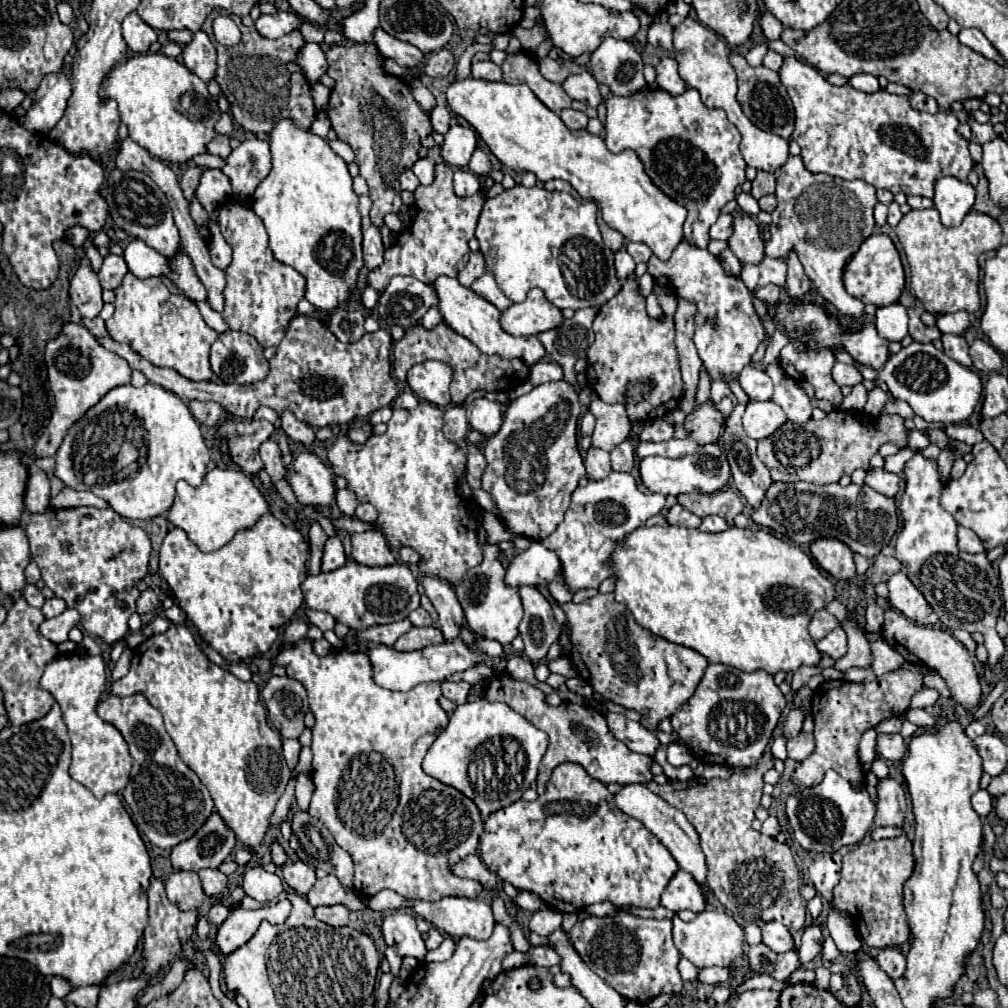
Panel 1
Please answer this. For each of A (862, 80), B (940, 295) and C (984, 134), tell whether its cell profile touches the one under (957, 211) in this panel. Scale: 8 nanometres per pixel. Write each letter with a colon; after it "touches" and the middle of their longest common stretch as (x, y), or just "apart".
A: apart
B: touches (947, 225)
C: apart

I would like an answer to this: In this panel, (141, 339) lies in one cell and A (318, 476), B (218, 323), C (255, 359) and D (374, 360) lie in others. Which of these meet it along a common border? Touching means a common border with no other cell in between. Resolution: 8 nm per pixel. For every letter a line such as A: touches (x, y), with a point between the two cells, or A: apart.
A: apart
B: touches (204, 319)
C: touches (209, 357)
D: touches (157, 365)

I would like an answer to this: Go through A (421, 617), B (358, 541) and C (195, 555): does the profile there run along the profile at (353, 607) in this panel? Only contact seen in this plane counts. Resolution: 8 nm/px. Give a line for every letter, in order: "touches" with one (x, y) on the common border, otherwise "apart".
A: touches (412, 611)
B: touches (375, 566)
C: touches (301, 589)

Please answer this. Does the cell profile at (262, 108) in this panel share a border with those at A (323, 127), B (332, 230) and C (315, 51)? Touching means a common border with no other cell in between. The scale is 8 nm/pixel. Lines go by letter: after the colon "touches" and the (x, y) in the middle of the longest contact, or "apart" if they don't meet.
A: touches (313, 120)
B: touches (292, 121)
C: touches (301, 66)

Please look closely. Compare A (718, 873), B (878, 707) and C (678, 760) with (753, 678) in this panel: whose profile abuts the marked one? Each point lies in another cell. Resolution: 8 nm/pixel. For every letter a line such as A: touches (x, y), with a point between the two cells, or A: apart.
A: touches (760, 758)
B: apart
C: touches (689, 749)

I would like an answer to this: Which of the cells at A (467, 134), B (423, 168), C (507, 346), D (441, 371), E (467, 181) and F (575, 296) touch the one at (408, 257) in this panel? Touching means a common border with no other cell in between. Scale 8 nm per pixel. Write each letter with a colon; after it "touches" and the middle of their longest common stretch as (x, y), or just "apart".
A: touches (448, 165)
B: touches (432, 180)
C: touches (443, 275)
D: apart
E: touches (456, 193)
F: touches (478, 217)

